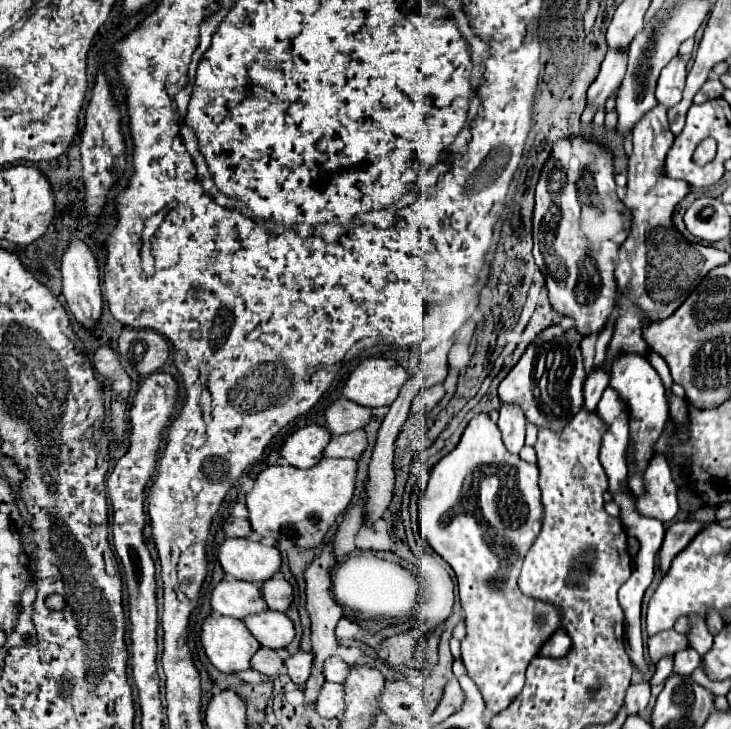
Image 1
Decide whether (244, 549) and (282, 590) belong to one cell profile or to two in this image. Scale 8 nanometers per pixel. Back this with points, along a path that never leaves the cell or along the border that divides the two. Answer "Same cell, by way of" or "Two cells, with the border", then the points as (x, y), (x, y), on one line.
Two cells, with the border (260, 585), (262, 583), (265, 583), (266, 581), (269, 581), (270, 579), (273, 579), (274, 575), (277, 575), (280, 572)

